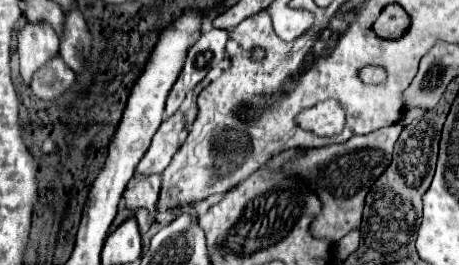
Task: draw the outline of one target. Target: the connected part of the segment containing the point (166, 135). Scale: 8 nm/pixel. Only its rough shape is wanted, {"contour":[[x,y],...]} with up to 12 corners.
{"contour":[[177,111],[157,129],[133,177],[165,171],[183,129]]}

